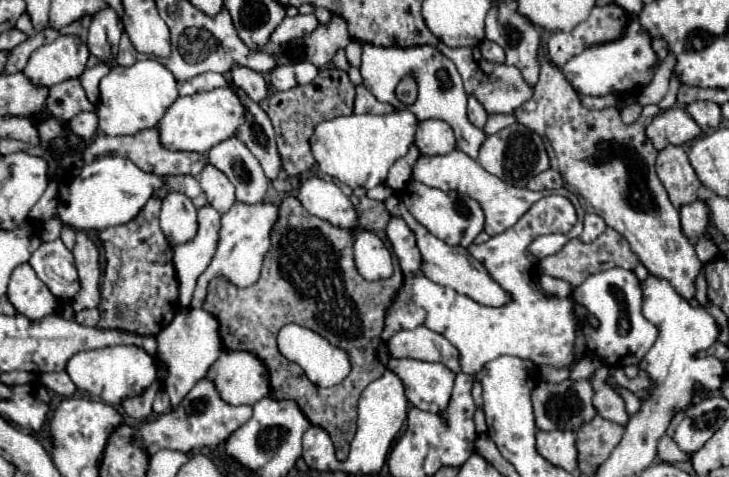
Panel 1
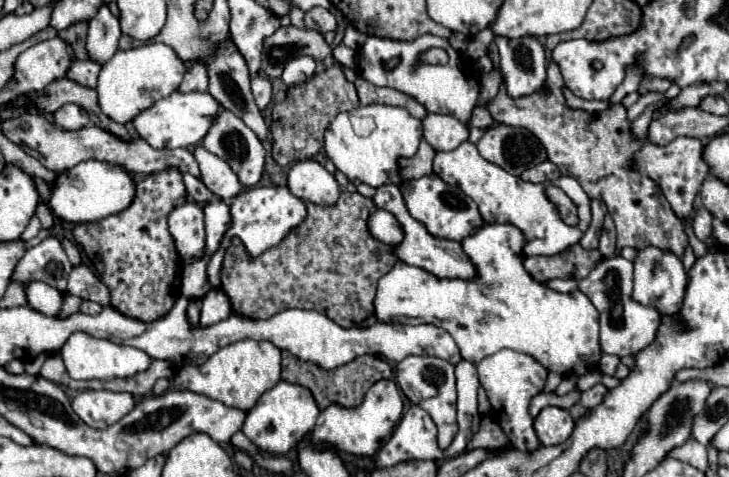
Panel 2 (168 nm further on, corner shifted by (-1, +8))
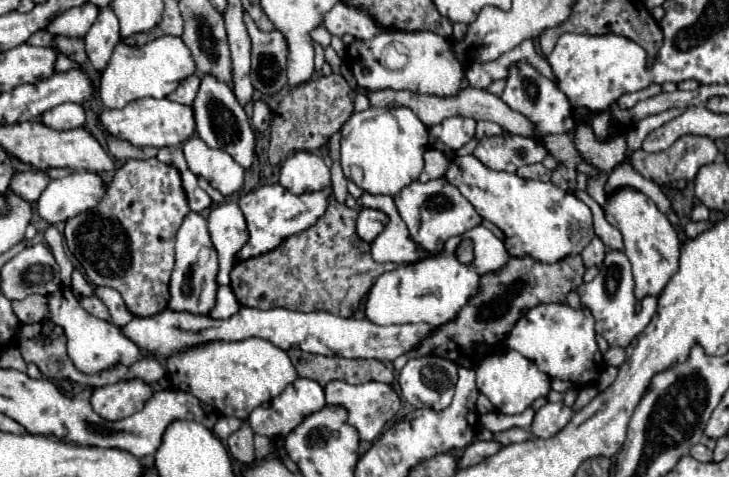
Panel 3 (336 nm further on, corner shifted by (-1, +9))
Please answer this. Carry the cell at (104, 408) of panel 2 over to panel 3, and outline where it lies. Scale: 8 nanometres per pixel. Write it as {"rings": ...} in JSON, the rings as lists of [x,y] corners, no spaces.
{"rings":[[[128,380],[96,388],[90,404],[104,420],[122,420],[138,412],[152,396],[152,388],[142,380]]]}

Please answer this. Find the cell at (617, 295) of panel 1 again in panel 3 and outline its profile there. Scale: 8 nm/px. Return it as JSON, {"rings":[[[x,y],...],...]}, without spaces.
{"rings":[[[618,250],[606,252],[606,258],[600,266],[598,276],[592,282],[584,282],[578,288],[578,294],[580,294],[582,304],[590,308],[590,312],[596,318],[596,332],[604,336],[610,346],[620,346],[620,348],[626,348],[630,340],[634,340],[634,336],[638,336],[638,332],[646,328],[646,324],[652,320],[656,306],[658,306],[658,300],[654,296],[646,296],[642,300],[642,308],[636,306],[630,260],[626,258],[624,252],[618,252]]]}

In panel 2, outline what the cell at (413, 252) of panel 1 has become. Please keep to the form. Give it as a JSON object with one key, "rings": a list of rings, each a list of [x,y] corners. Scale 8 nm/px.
{"rings":[[[376,209],[368,217],[368,229],[374,239],[386,245],[398,245],[398,241],[402,241],[402,227],[392,213],[386,213],[386,209]]]}

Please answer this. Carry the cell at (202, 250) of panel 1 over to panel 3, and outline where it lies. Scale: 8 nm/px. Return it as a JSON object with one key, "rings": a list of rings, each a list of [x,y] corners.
{"rings":[[[222,202],[216,204],[208,214],[208,232],[212,244],[218,252],[218,284],[230,282],[230,270],[234,266],[234,254],[244,246],[248,240],[248,230],[244,216],[236,202]]]}

